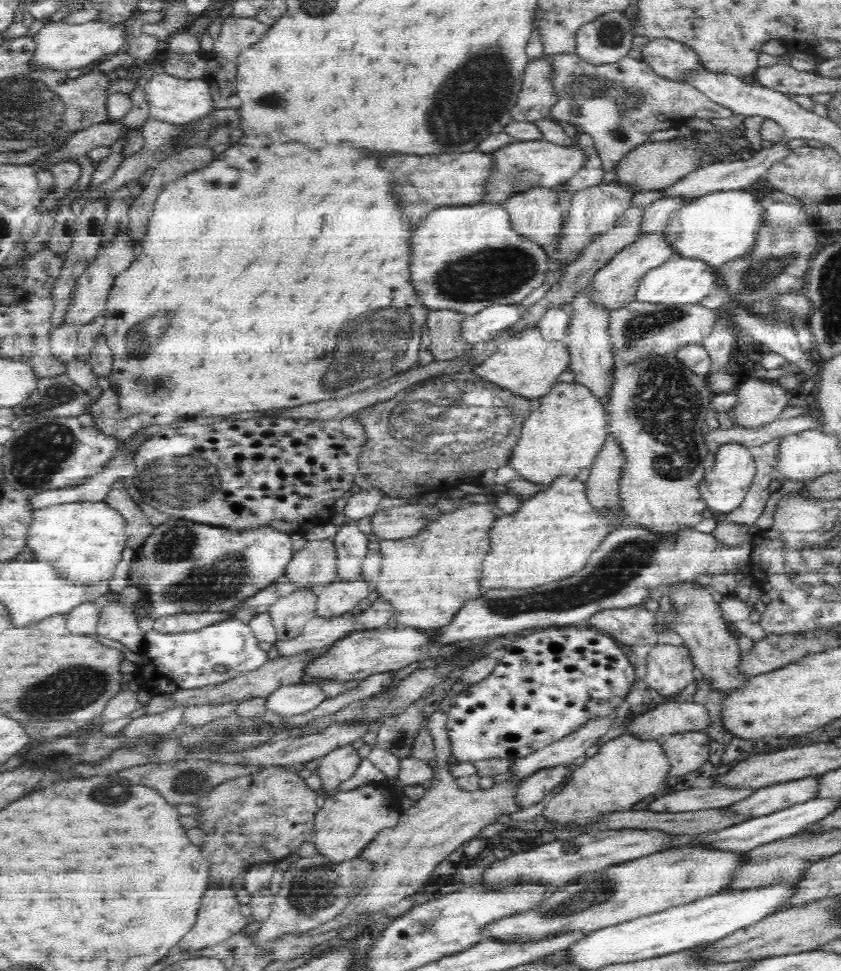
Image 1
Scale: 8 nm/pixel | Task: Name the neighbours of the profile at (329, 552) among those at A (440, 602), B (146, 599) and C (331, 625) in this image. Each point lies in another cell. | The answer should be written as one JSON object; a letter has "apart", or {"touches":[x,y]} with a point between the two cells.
{"A":"apart","B":{"touches":[287,563]},"C":"apart"}

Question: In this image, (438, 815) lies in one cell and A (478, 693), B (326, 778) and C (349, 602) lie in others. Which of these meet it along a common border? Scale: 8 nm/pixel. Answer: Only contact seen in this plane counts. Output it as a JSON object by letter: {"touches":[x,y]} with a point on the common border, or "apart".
{"A":{"touches":[448,738]},"B":"apart","C":"apart"}

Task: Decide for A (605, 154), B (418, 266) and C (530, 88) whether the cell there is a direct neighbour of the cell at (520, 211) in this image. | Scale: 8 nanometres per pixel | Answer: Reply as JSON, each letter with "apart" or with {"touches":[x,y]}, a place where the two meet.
{"A":"apart","B":{"touches":[519,234]},"C":"apart"}

